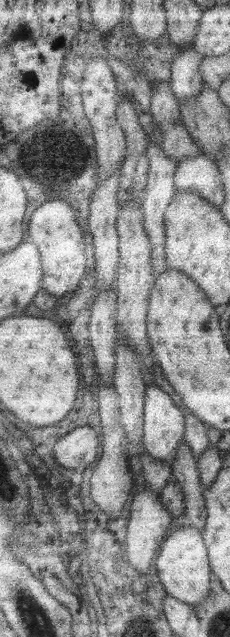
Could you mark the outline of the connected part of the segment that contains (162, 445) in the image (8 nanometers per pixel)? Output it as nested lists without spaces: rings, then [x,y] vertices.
[[[154,384],[145,387],[143,402],[143,433],[141,447],[146,455],[170,463],[178,443],[182,443],[184,414]]]

